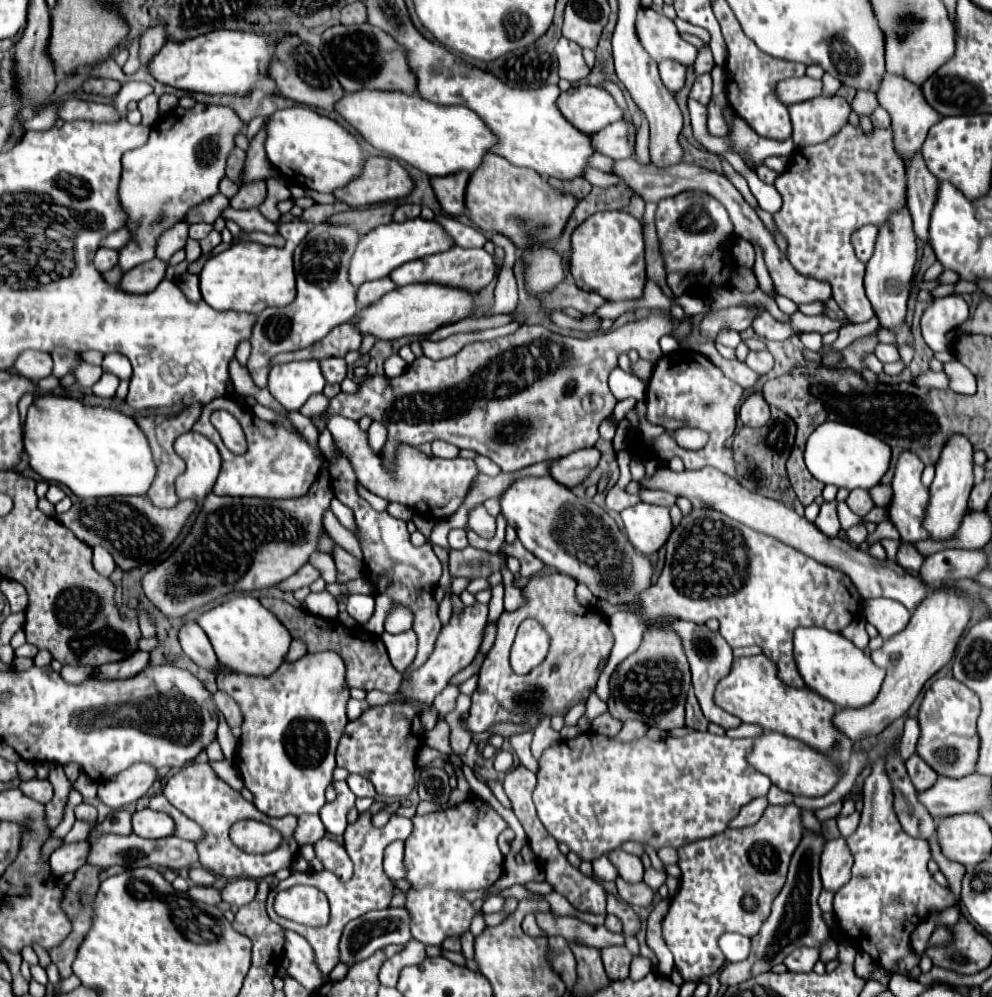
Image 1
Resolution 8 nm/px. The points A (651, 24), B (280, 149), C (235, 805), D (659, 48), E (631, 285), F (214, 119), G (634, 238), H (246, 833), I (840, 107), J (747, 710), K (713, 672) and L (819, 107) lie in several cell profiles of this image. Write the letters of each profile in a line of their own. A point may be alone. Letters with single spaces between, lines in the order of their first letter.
A D
B
C
E G
F
H
I L
J
K

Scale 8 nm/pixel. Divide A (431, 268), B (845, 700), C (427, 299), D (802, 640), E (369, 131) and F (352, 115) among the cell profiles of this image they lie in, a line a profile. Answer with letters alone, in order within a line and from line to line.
A
B D
C
E F

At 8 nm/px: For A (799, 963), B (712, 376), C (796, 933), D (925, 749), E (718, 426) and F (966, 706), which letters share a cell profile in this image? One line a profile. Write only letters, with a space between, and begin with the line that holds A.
A
B E
C
D F

